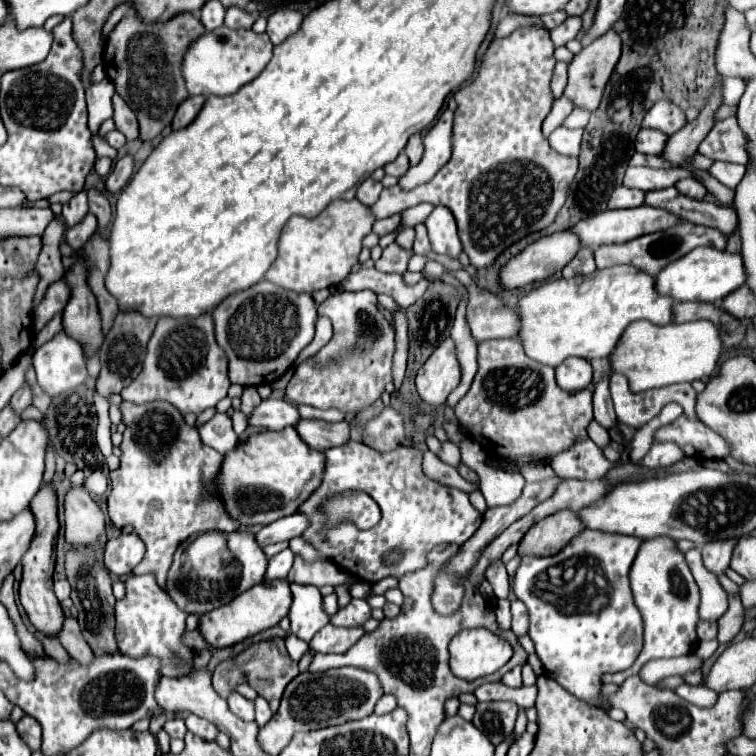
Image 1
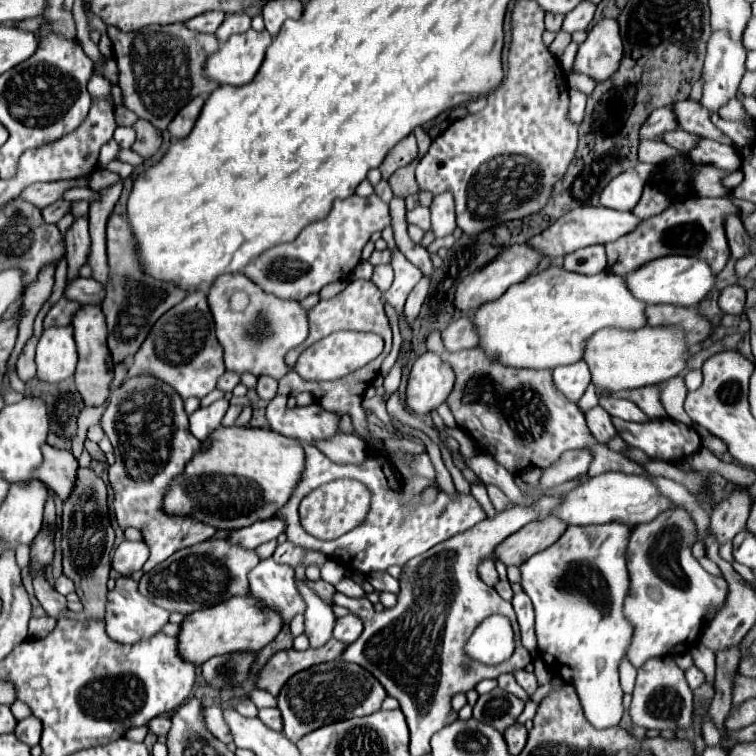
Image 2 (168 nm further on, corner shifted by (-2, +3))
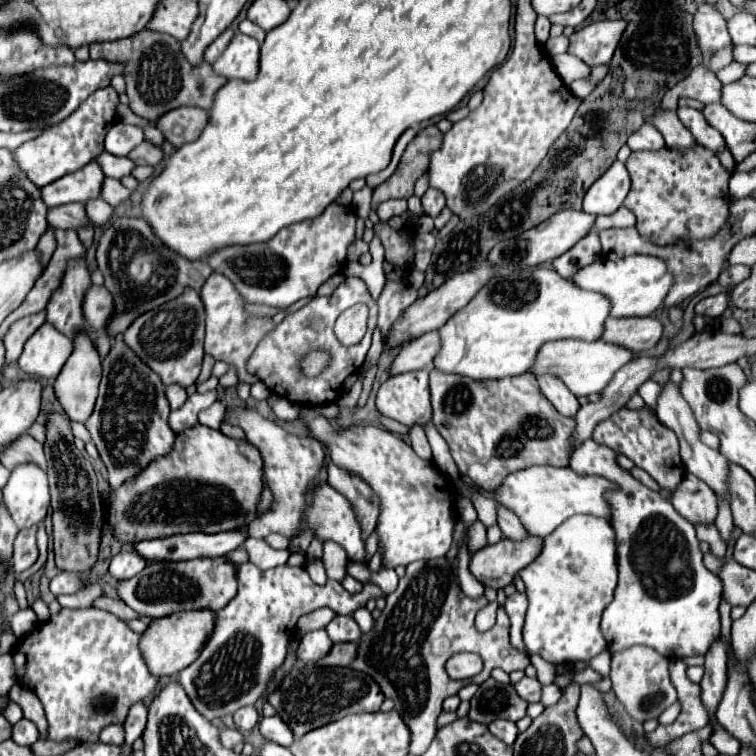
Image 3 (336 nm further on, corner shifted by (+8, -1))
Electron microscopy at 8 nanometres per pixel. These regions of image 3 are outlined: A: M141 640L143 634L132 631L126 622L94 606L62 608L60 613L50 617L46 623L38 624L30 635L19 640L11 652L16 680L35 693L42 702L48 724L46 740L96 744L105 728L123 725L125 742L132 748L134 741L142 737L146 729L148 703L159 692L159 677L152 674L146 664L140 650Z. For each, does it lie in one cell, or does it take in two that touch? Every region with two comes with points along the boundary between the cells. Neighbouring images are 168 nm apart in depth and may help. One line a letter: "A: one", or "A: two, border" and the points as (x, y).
A: two, border (147, 703), (135, 703), (129, 709), (123, 723), (124, 725)

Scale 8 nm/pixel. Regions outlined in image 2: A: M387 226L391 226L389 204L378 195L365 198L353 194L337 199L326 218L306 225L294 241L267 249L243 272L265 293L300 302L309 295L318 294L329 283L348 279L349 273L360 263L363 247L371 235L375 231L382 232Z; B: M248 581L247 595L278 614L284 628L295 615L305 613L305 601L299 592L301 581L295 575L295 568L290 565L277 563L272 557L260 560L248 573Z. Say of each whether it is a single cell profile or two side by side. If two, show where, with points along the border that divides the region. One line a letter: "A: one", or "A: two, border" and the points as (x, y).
A: one
B: one

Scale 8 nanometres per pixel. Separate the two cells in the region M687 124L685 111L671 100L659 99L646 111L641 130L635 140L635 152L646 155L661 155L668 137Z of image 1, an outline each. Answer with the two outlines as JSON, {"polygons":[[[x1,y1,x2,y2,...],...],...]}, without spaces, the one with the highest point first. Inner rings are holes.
{"polygons":[[[659,99,646,111,641,129,658,130,671,137,686,124,685,111,671,100]],[[641,129,635,140,635,152,646,155,661,155,668,136,658,130]]]}

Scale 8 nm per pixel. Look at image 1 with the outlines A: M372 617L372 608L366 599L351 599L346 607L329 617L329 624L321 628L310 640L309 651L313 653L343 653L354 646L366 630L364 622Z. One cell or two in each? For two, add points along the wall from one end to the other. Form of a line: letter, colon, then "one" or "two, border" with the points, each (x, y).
A: two, border (329, 623), (339, 626), (361, 627)

